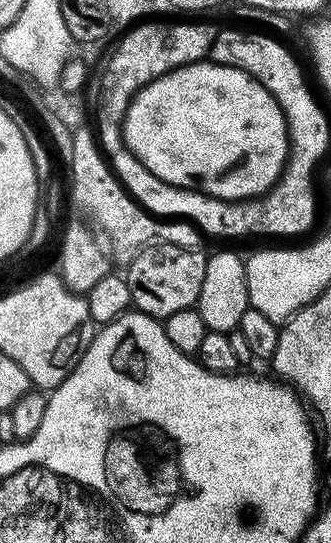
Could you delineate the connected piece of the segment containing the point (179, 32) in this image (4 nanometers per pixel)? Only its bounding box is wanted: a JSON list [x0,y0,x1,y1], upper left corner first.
[94,21,218,165]

